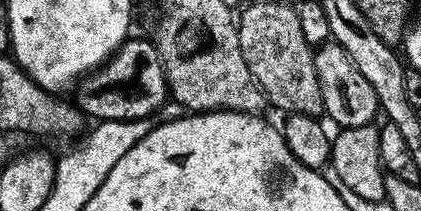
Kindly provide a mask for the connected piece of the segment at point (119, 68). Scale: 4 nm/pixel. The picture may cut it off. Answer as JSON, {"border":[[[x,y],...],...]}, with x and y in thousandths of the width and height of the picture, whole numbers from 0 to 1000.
{"border":[[[302,180],[238,322],[226,322],[183,403],[183,507],[216,573],[333,569],[371,536],[399,479],[394,355],[375,223],[354,185]]]}

